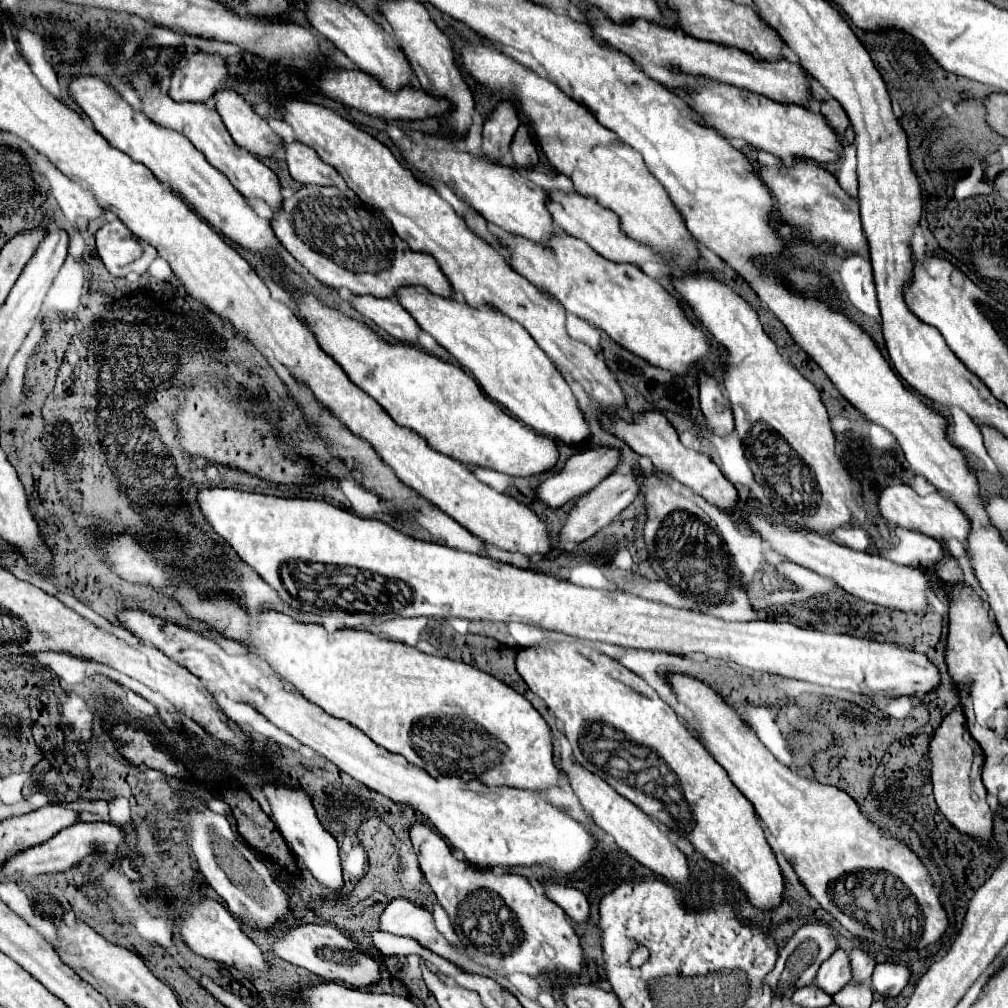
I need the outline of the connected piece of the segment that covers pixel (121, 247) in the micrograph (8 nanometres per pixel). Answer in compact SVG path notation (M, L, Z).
M113 220L103 224L97 232L97 254L103 260L105 268L113 276L125 278L129 272L143 274L151 260L157 256L155 250L147 250L139 244L127 226L121 220Z

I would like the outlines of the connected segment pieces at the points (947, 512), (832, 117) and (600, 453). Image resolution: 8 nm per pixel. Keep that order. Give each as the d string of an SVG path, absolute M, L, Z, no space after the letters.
M889 484L887 488L883 488L877 494L877 506L879 506L881 516L887 522L903 526L903 528L917 530L917 532L931 536L935 540L941 540L941 542L949 542L951 538L955 538L961 544L965 544L967 534L971 530L971 522L967 522L963 512L951 500L943 498L939 492L933 492L933 494L923 498L913 488L909 488L907 484Z
M827 98L821 102L821 112L829 120L831 128L837 130L837 134L847 144L853 144L853 128L851 128L851 122L849 122L843 106L839 106L839 102L835 102L835 98Z
M593 446L593 448L587 448L587 450L581 450L577 454L573 454L565 468L559 472L559 474L553 474L549 476L537 490L537 496L543 504L547 504L549 508L559 508L563 504L567 504L569 500L575 500L579 498L583 492L589 492L595 484L599 484L607 474L611 474L617 464L621 460L621 450L613 448L613 446Z

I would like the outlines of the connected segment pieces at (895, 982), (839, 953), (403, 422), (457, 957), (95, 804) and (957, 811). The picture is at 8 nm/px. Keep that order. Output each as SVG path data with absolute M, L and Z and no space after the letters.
M883 962L875 966L871 986L875 992L885 994L885 996L897 996L909 982L911 970L903 964L893 964L893 962Z
M837 948L823 962L823 966L815 976L815 984L831 996L839 992L849 980L851 980L851 964L849 964L849 954L843 948Z
M283 286L283 290L291 296L293 314L309 328L319 348L327 350L349 380L375 398L399 426L423 436L431 448L463 464L485 466L521 478L539 476L557 466L557 442L511 418L459 366L427 354L413 344L387 342L365 322L325 306L315 294L305 294L291 286Z
M395 898L389 902L385 912L381 914L381 930L397 934L397 936L411 936L421 946L433 950L435 954L447 958L449 962L471 970L469 956L465 956L459 948L453 948L435 928L433 914L429 908L419 906L407 898Z
M75 800L69 804L69 808L77 812L77 818L81 822L109 820L109 810L105 800Z
M955 708L935 732L931 746L929 746L929 760L931 760L931 780L933 780L933 796L943 812L943 816L963 834L977 838L981 844L987 844L995 850L995 842L991 836L993 828L993 812L985 802L987 790L981 782L981 768L983 768L983 752L979 744L971 738L967 730L965 716L961 708Z

